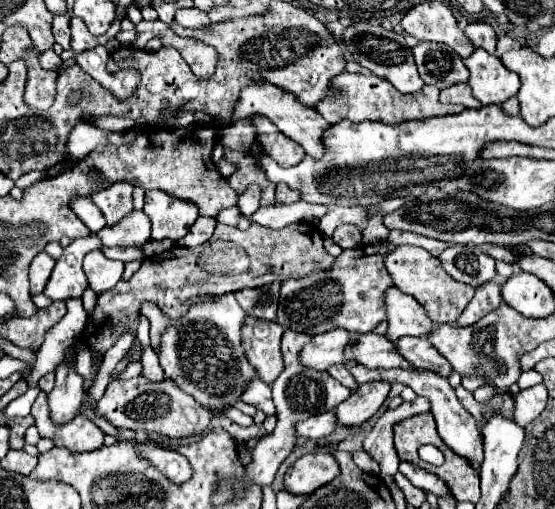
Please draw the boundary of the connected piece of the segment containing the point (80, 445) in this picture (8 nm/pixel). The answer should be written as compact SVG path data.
M39 393L39 397L35 399L31 415L35 419L35 427L39 429L41 437L53 439L57 447L65 447L77 453L103 447L103 431L93 421L89 421L85 415L75 417L71 425L51 425L45 393Z

